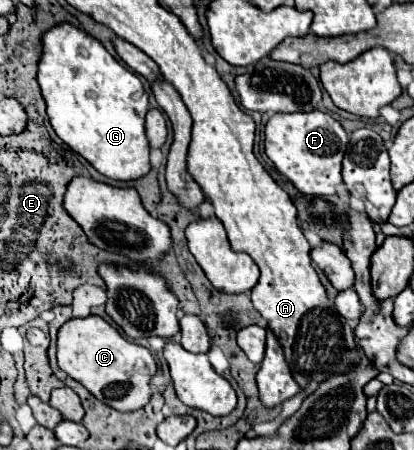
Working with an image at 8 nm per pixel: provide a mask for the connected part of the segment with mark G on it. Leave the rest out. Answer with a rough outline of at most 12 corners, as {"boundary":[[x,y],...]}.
{"boundary":[[73,25],[43,35],[47,115],[113,181],[151,171],[141,79]]}

